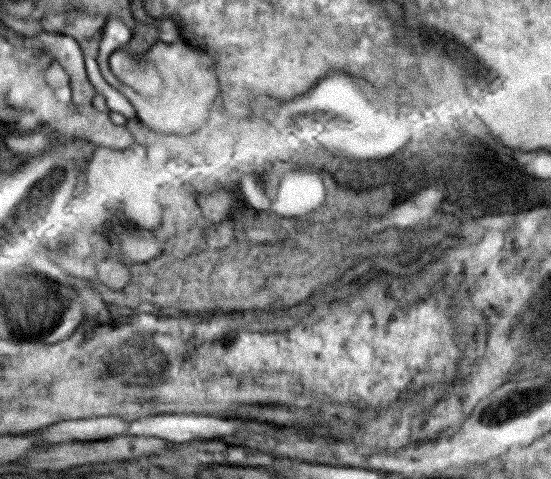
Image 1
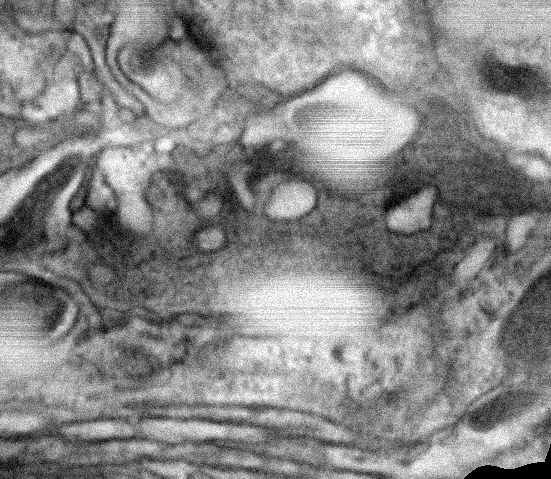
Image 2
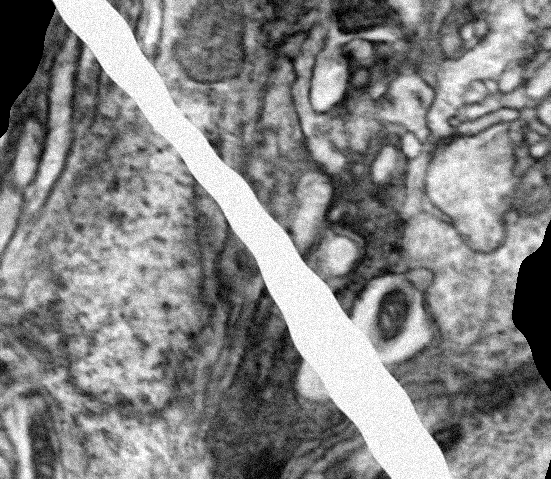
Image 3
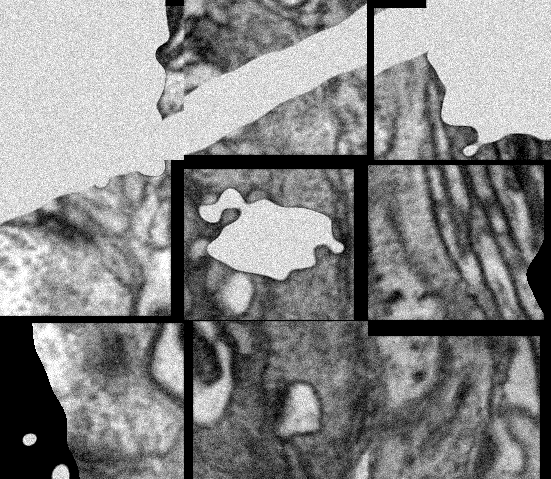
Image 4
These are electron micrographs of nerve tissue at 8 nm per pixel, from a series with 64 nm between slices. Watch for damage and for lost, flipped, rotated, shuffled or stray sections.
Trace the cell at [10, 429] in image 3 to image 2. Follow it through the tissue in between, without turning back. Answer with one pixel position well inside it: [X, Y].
[501, 421]

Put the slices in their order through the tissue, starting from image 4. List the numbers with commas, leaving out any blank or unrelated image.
4, 2, 1, 3

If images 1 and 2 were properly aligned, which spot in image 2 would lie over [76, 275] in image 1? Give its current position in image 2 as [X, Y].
[68, 279]

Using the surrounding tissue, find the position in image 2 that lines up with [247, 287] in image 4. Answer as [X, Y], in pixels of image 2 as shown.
[290, 213]

